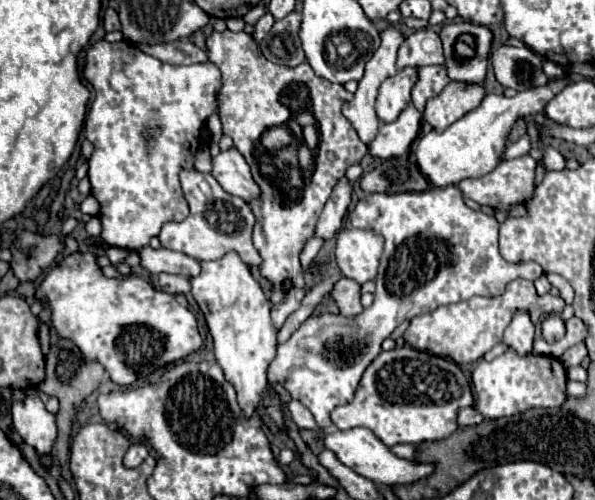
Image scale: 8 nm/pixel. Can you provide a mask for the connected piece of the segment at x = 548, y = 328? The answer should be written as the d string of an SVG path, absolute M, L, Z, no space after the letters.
M548 315L548 317L544 317L542 319L542 337L546 339L546 341L556 341L556 339L560 339L562 335L564 335L564 321L558 317L558 315Z

